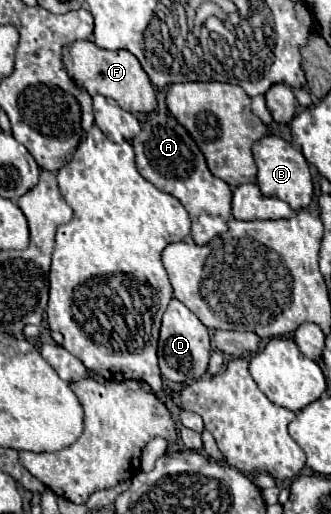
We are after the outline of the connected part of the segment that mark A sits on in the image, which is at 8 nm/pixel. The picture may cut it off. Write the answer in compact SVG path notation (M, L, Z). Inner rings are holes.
M152 112L144 120L140 132L132 138L132 146L140 174L156 188L176 196L190 214L192 240L196 244L208 244L214 236L228 230L232 190L208 170L202 150L198 150L194 138L186 134L186 128L172 114Z

